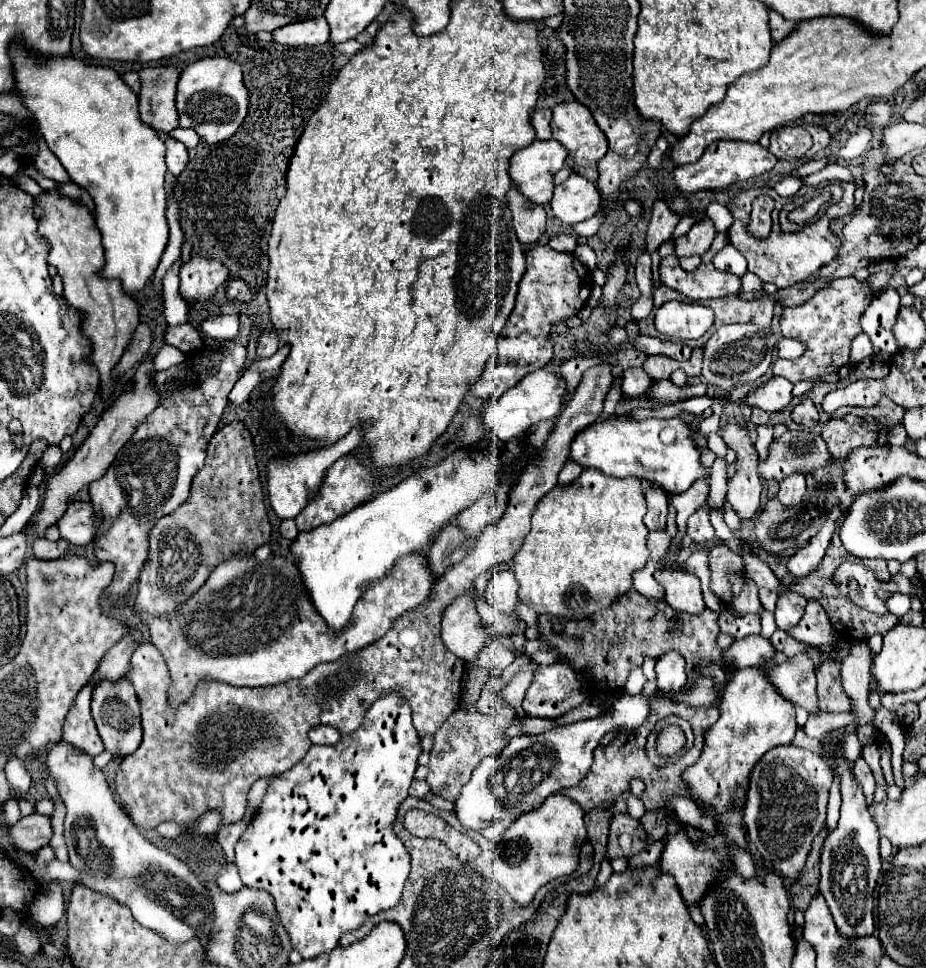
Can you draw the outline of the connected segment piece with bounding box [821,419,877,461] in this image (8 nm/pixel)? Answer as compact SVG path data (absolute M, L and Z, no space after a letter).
M827 421L823 435L831 455L841 461L847 457L855 447L861 445L877 445L877 433L871 433L859 425L849 425L847 421Z

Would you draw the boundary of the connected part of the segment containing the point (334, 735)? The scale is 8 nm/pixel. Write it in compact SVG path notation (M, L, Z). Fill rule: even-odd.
M313 727L309 731L309 739L313 745L335 745L339 741L339 731L335 727Z

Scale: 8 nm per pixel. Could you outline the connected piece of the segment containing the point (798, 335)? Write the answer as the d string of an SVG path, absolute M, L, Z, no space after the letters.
M843 277L843 279L833 279L829 285L821 287L807 303L799 307L785 307L781 315L781 331L785 337L803 341L807 345L807 351L793 361L777 359L773 363L773 373L789 379L791 383L837 373L839 367L849 363L851 341L863 331L859 319L871 299L873 293L867 281L859 281L855 277Z

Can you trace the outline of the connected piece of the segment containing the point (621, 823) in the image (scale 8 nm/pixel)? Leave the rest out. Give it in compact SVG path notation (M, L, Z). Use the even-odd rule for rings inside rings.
M629 813L615 815L611 819L609 843L607 843L607 859L613 857L631 857L647 847L647 831L641 821L633 819Z

